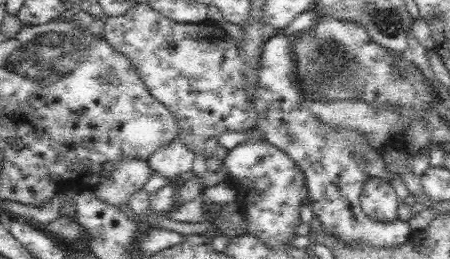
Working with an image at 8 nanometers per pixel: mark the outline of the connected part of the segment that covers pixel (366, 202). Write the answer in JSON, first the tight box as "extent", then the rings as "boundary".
{"extent":[360,177,398,222],"boundary":[[[379,177],[367,178],[360,196],[362,210],[377,222],[393,222],[398,218],[397,194],[389,180]]]}

